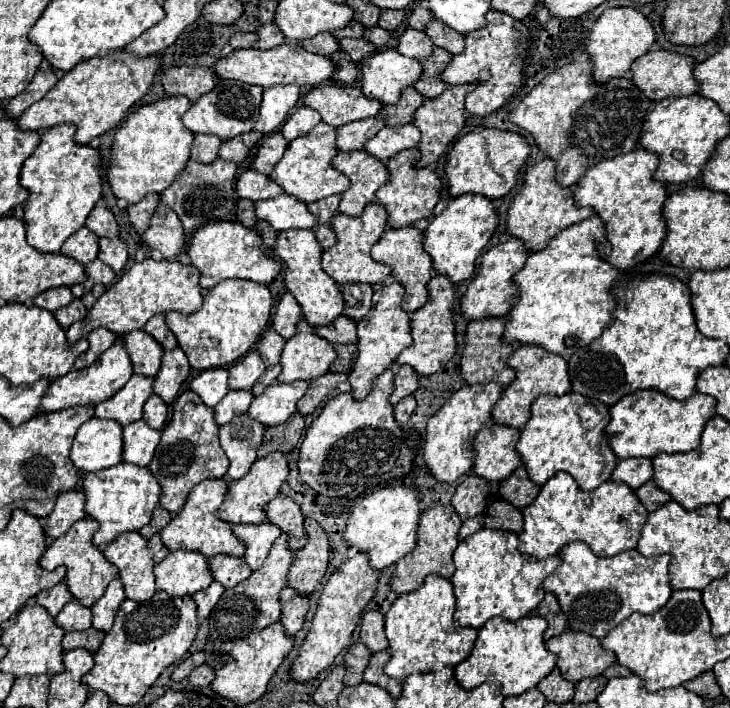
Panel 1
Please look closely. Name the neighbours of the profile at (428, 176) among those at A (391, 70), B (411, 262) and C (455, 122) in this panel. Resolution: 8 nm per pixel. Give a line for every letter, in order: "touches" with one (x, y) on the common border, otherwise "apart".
A: apart
B: touches (401, 227)
C: touches (419, 159)

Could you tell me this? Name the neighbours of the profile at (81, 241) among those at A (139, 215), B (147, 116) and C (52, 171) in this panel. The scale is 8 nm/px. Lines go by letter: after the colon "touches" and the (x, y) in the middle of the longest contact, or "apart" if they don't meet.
A: apart
B: apart
C: touches (69, 236)

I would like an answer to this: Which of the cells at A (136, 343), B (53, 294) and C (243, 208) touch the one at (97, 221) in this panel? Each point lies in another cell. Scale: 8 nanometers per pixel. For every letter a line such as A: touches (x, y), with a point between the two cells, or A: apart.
A: apart
B: apart
C: apart

